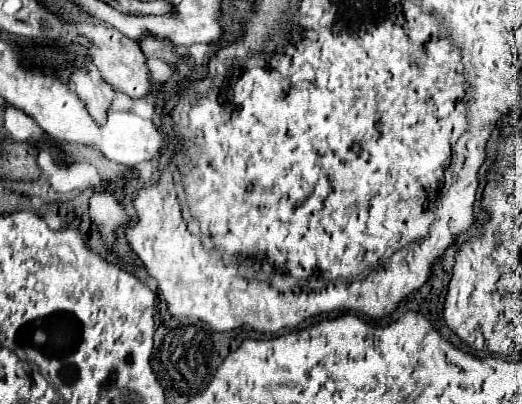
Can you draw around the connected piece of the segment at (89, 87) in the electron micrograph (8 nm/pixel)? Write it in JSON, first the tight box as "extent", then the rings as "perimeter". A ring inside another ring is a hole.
{"extent":[72,70,114,124],"perimeter":[[[76,70],[72,74],[72,82],[76,84],[76,94],[86,104],[94,122],[104,124],[106,116],[108,116],[108,110],[112,108],[114,90],[106,82],[94,84],[94,80],[90,78],[90,74],[86,70]]]}

